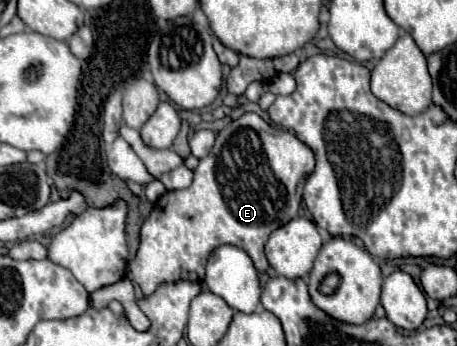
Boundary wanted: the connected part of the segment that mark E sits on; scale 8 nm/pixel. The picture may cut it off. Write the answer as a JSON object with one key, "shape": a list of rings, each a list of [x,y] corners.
{"shape":[[[257,113],[241,115],[239,119],[231,121],[225,129],[217,133],[211,153],[205,159],[201,159],[199,167],[193,171],[195,173],[193,183],[181,191],[167,191],[157,199],[159,203],[153,205],[151,215],[145,219],[141,227],[139,249],[135,259],[129,263],[127,279],[131,281],[135,279],[145,297],[153,295],[157,287],[161,287],[163,283],[173,283],[181,279],[201,283],[205,275],[207,257],[215,247],[223,243],[243,249],[251,257],[259,273],[267,271],[269,263],[265,259],[263,245],[275,229],[283,227],[285,223],[297,217],[301,207],[303,185],[313,169],[315,169],[315,153],[293,133],[283,131],[281,135],[275,135],[273,127],[267,121],[263,121]]]}

